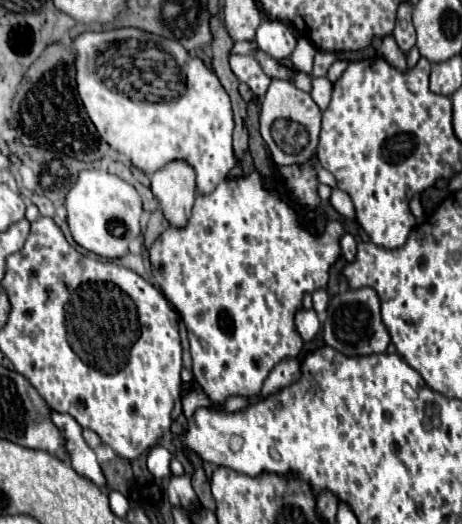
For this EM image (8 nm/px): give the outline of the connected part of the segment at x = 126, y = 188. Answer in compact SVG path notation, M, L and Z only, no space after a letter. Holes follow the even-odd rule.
M100 169L80 171L76 183L72 185L72 189L66 195L66 211L68 211L66 221L68 221L74 241L80 247L84 247L86 251L92 251L106 259L120 259L128 251L130 239L136 239L142 233L142 229L140 229L140 215L142 215L140 195L136 193L136 189L130 183L126 183L124 179L120 179L108 171L100 171ZM110 221L118 221L126 233L122 237L110 233L108 231Z

